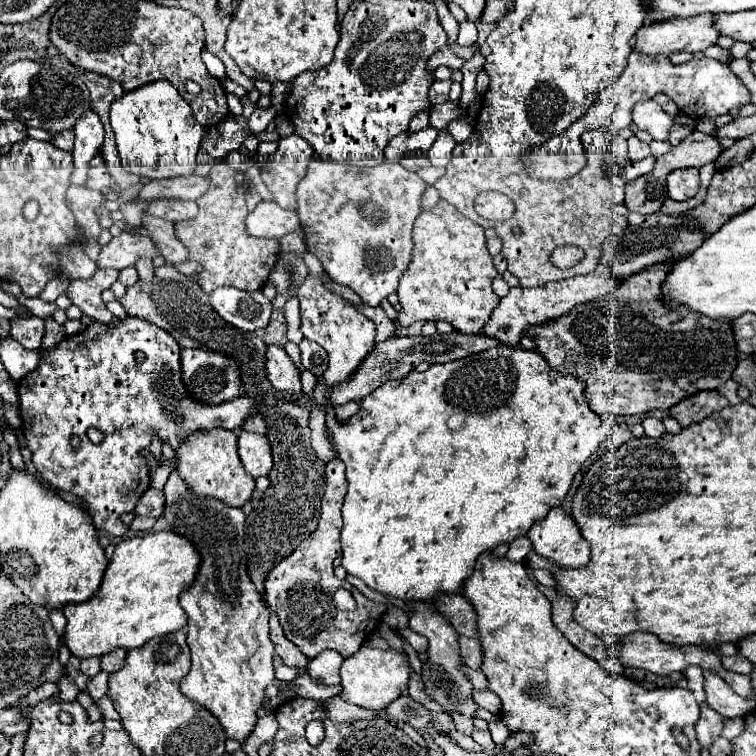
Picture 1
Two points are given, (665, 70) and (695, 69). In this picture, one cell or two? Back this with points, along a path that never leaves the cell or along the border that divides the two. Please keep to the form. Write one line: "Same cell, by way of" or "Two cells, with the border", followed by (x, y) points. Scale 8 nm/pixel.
Same cell, by way of (680, 70)

